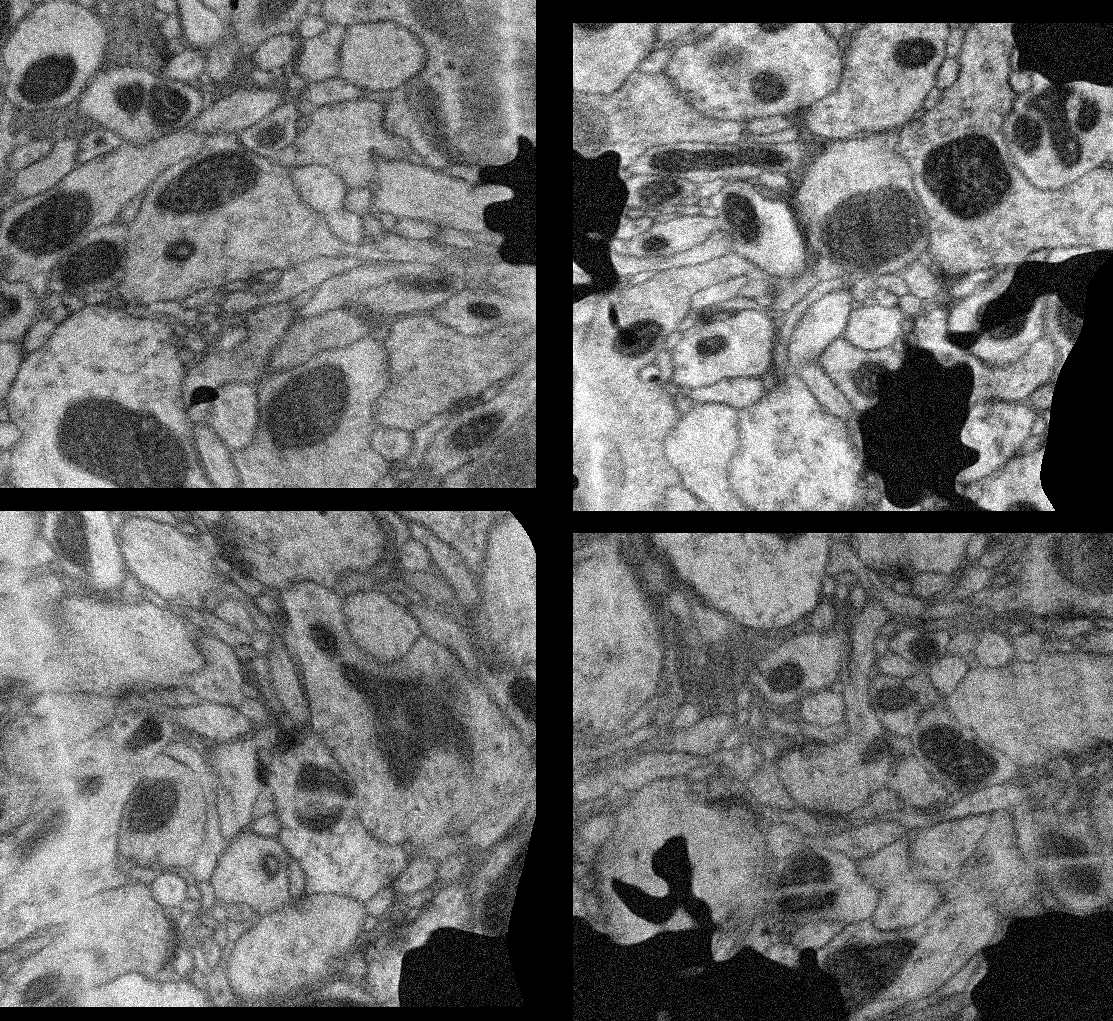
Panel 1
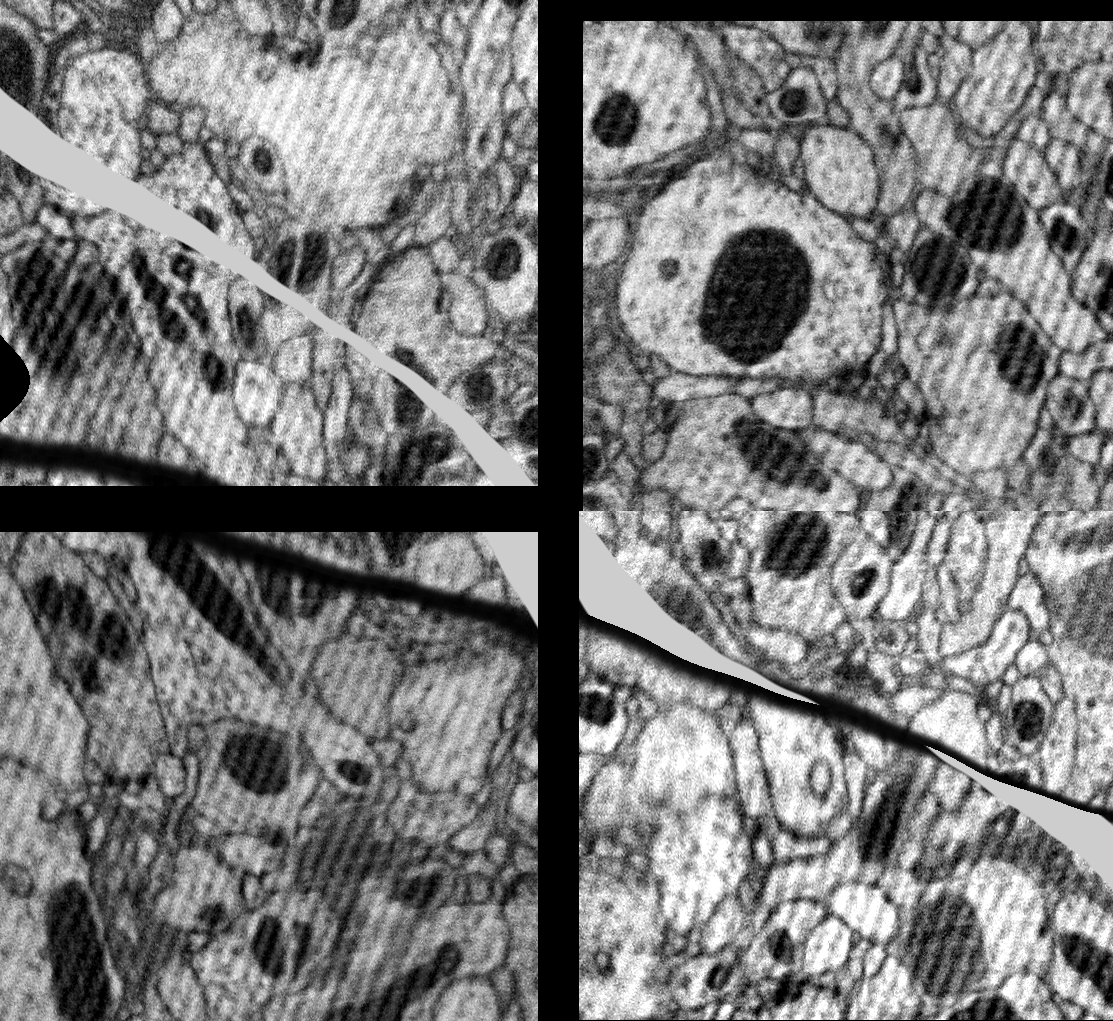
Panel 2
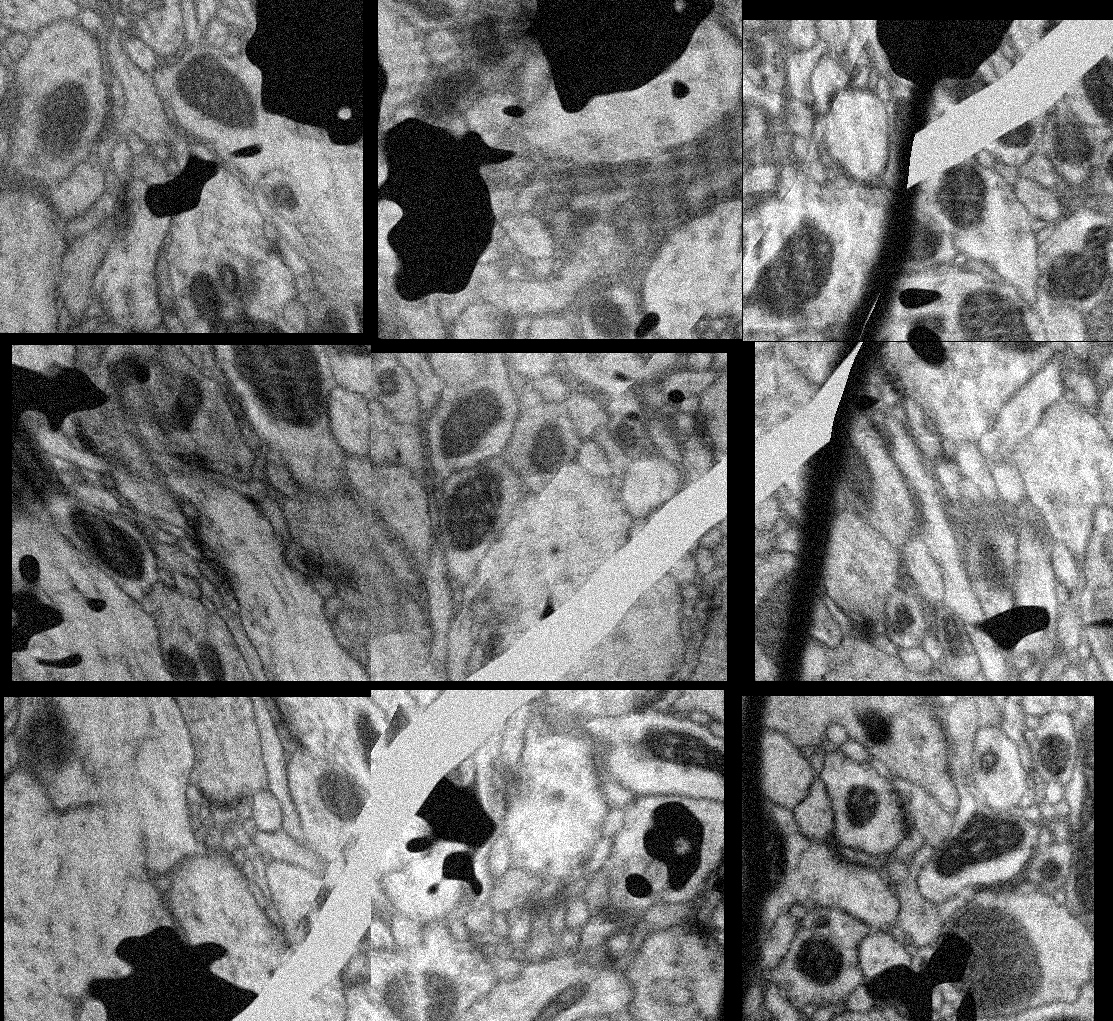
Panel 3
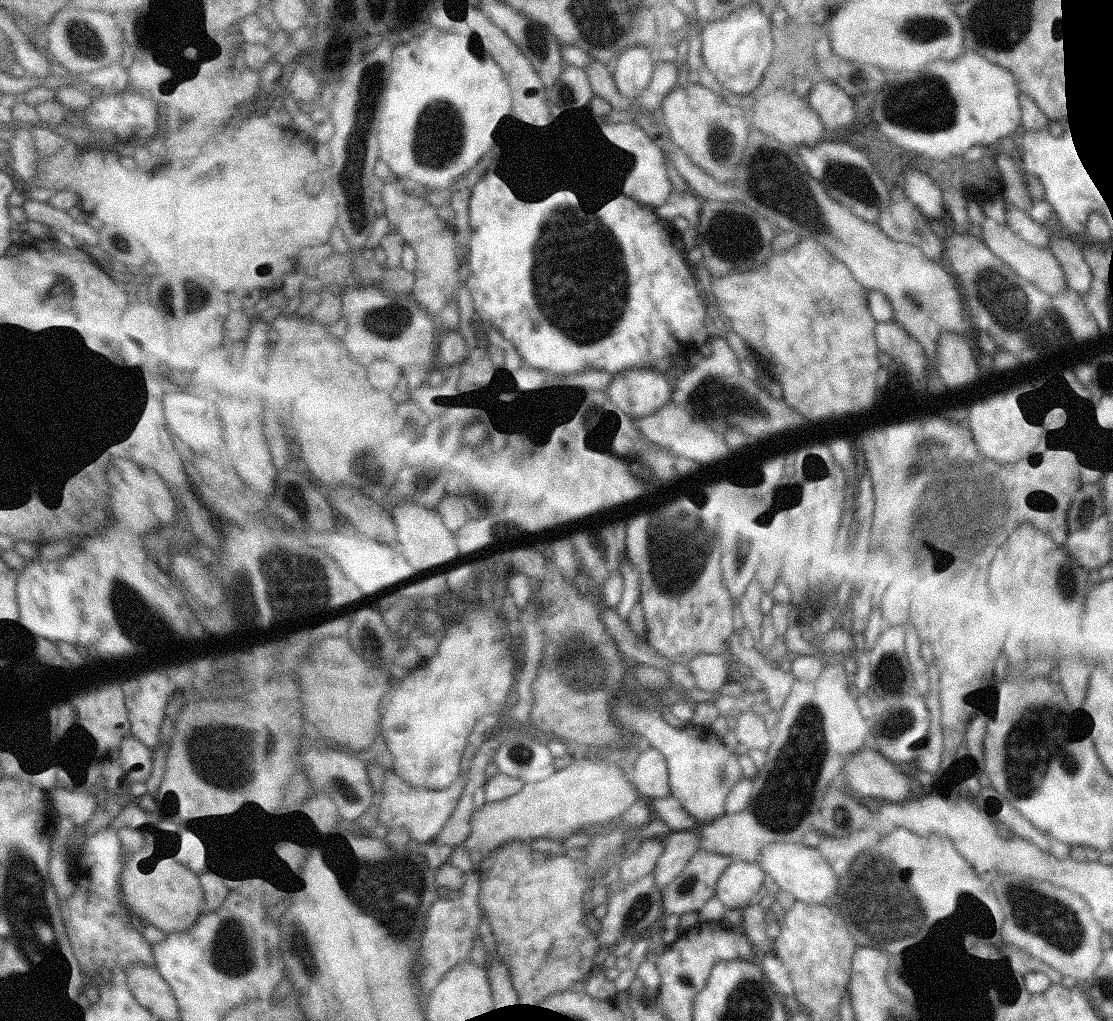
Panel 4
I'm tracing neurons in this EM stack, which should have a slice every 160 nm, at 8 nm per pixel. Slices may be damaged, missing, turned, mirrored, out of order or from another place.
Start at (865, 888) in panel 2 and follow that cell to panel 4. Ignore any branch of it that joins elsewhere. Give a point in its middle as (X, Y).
(798, 869)

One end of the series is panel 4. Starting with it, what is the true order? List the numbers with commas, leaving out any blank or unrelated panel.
4, 2, 1, 3

